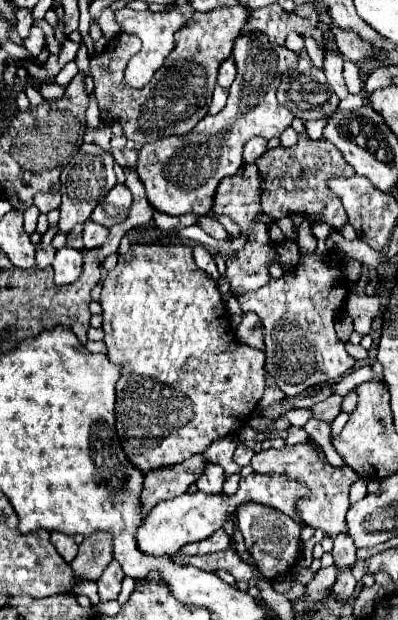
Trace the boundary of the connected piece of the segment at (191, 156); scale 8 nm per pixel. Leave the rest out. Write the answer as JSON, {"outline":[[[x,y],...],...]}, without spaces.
{"outline":[[[251,32],[235,40],[233,58],[237,64],[237,78],[229,88],[227,106],[215,116],[207,114],[187,136],[155,140],[145,144],[139,152],[137,174],[147,190],[147,200],[163,214],[207,214],[213,208],[211,204],[219,182],[235,176],[243,166],[241,154],[247,140],[253,136],[265,140],[279,138],[293,122],[293,114],[277,102],[275,90],[281,82],[281,74],[297,64],[297,54],[287,48],[275,48],[263,34]]]}

